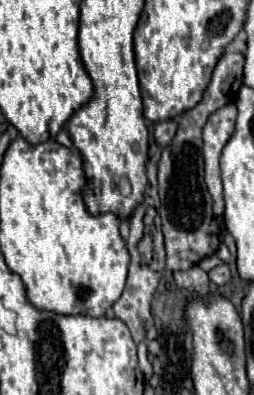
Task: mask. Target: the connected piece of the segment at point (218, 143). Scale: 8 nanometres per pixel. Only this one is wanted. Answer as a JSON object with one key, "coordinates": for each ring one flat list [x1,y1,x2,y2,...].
{"coordinates":[[230,102,208,116,208,122,202,130,204,138,204,170,206,170,206,186,214,198,214,214,222,216,224,198,222,198,222,180,220,180,220,152,230,140,236,122,236,106]]}

